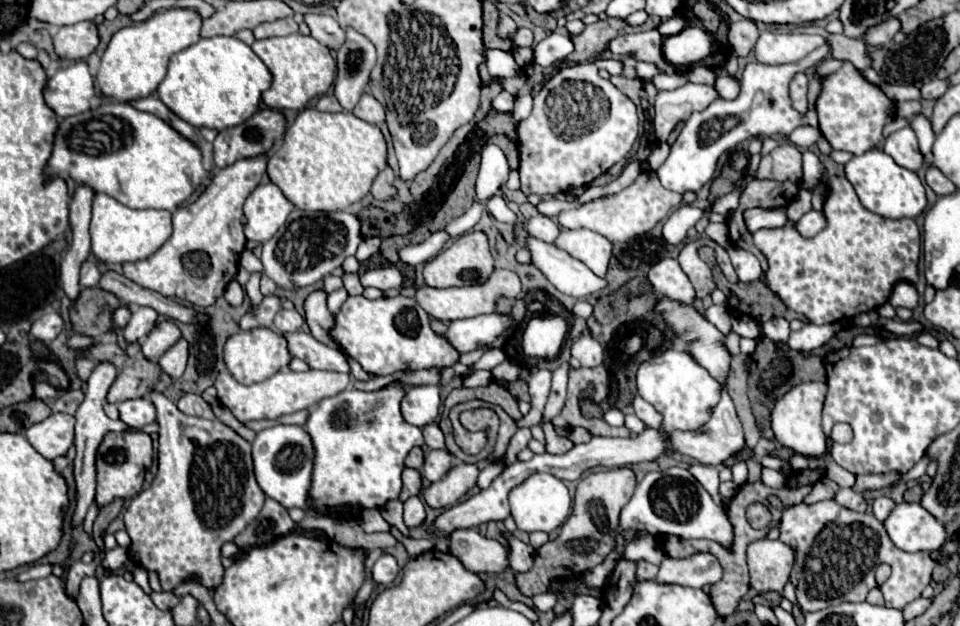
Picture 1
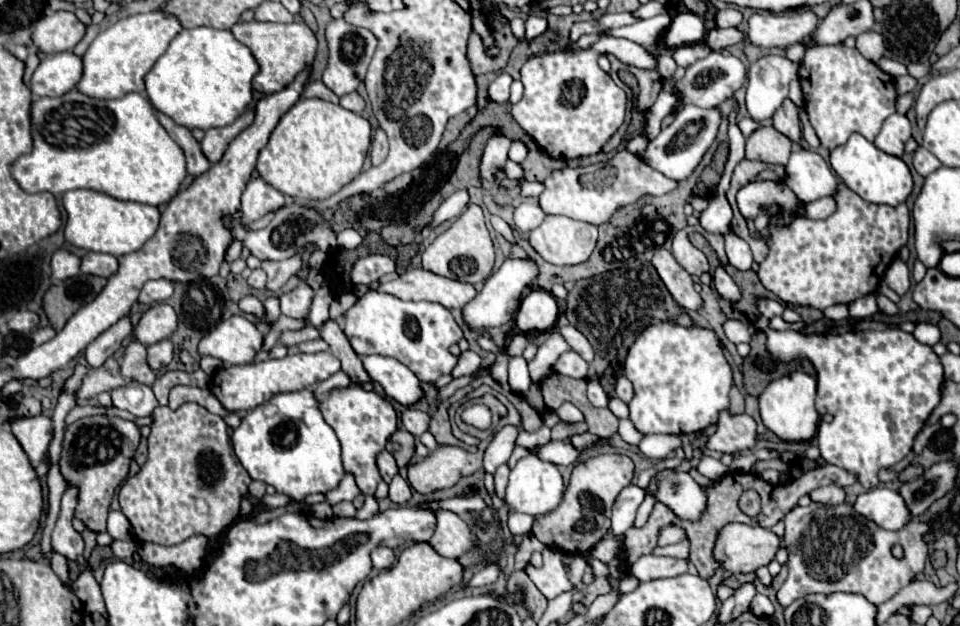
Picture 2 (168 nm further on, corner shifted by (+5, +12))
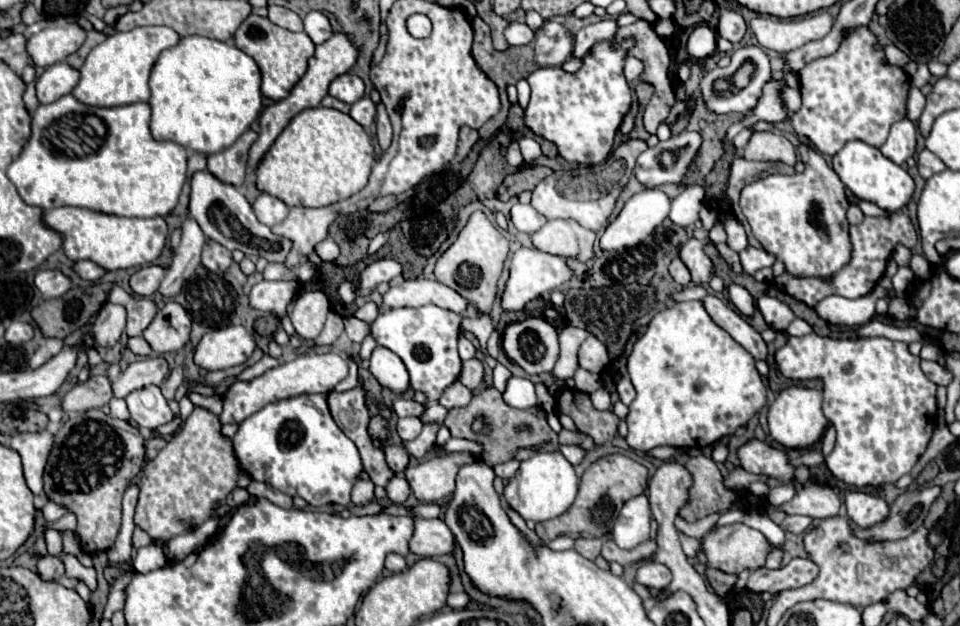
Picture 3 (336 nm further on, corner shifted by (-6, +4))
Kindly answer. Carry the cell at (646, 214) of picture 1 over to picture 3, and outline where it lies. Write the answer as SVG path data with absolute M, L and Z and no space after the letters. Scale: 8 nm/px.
M628 140L626 144L614 148L610 158L604 164L596 166L582 166L572 172L554 172L546 180L542 180L534 188L532 206L546 216L548 220L554 218L574 218L584 228L590 228L594 232L608 226L608 216L612 214L618 194L628 186L628 180L634 172L636 158L646 150L646 142L642 140Z

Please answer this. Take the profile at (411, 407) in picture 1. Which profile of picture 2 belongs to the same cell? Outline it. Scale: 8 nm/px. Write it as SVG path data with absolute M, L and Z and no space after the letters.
M369 354L369 356L363 356L361 360L363 360L363 368L371 376L371 380L379 382L383 386L385 394L395 398L403 406L409 406L423 396L421 382L399 360L395 360L391 356L381 356L381 354Z

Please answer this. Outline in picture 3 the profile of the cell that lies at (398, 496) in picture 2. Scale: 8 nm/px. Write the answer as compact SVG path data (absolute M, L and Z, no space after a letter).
M394 476L394 480L390 480L390 484L386 486L386 492L394 504L404 504L408 500L408 496L412 494L408 482L402 476Z

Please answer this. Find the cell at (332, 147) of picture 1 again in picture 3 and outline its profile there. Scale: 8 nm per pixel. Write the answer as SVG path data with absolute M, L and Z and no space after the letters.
M324 106L308 108L290 120L266 152L256 170L256 186L280 198L290 208L330 206L360 192L366 186L374 162L374 146L366 130L352 116L332 112Z

